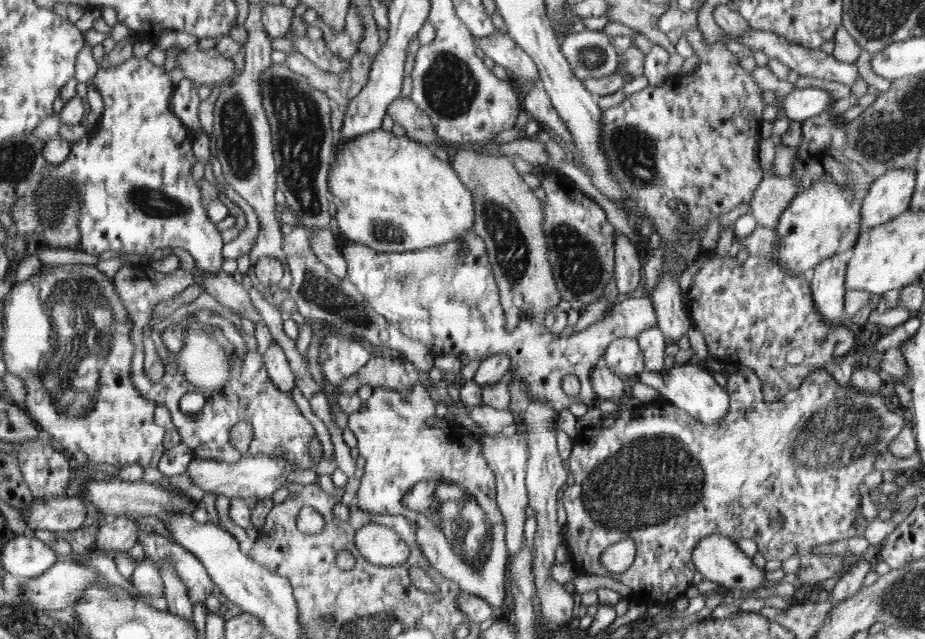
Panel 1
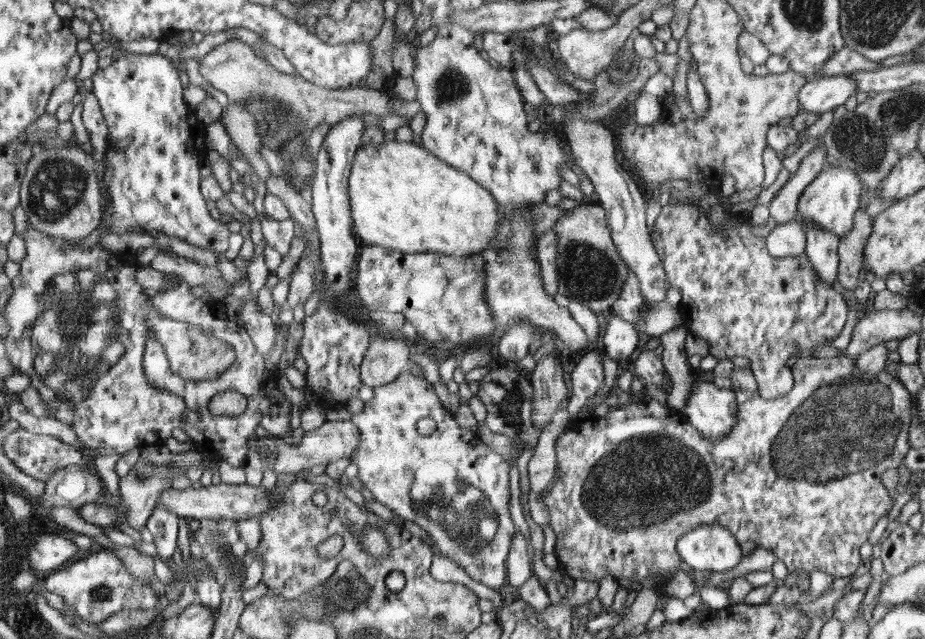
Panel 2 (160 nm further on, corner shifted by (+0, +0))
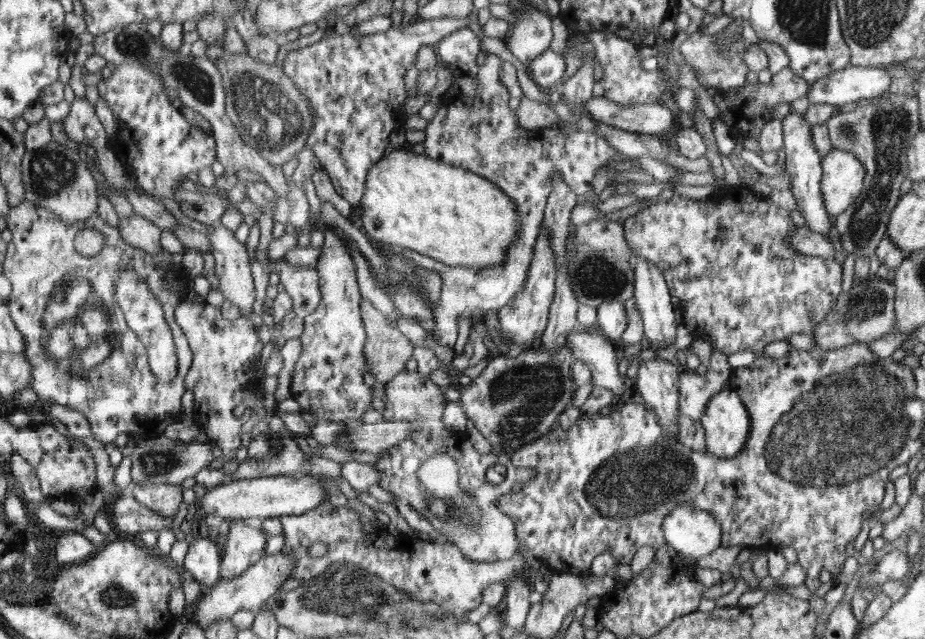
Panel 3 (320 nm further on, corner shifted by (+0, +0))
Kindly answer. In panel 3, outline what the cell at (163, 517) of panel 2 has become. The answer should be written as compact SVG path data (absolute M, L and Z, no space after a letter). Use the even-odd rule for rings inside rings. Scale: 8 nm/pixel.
M131 483L134 498L147 506L150 510L161 514L163 517L174 518L178 506L182 504L182 485L162 484L138 485Z

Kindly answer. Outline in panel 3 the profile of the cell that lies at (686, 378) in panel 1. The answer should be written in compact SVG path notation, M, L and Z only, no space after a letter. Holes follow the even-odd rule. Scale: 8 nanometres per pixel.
M728 388L716 394L700 417L707 451L720 458L734 458L743 452L751 434L751 421L745 404Z

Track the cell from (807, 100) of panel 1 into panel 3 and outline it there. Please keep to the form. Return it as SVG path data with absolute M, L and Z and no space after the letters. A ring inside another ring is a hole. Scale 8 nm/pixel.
M849 65L810 84L807 98L814 104L844 106L858 100L874 99L889 90L891 73L882 67Z

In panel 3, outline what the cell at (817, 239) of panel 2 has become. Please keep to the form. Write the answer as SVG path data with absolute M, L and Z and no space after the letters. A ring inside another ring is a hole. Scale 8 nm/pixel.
M790 111L782 119L782 132L784 139L784 152L786 155L786 171L792 178L792 194L798 205L798 212L805 218L805 224L810 230L823 234L830 234L830 217L825 209L823 194L821 191L821 178L823 168L821 167L821 156L814 146L811 133L811 124L803 114Z

